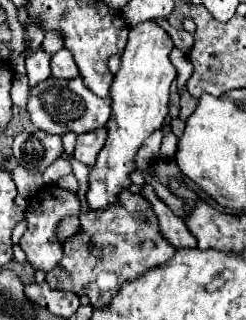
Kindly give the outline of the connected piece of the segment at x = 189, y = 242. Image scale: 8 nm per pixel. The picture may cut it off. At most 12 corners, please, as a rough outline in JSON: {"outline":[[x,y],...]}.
{"outline":[[153,188],[143,198],[155,208],[159,232],[179,248],[195,248],[195,236],[185,222],[159,200]]}

